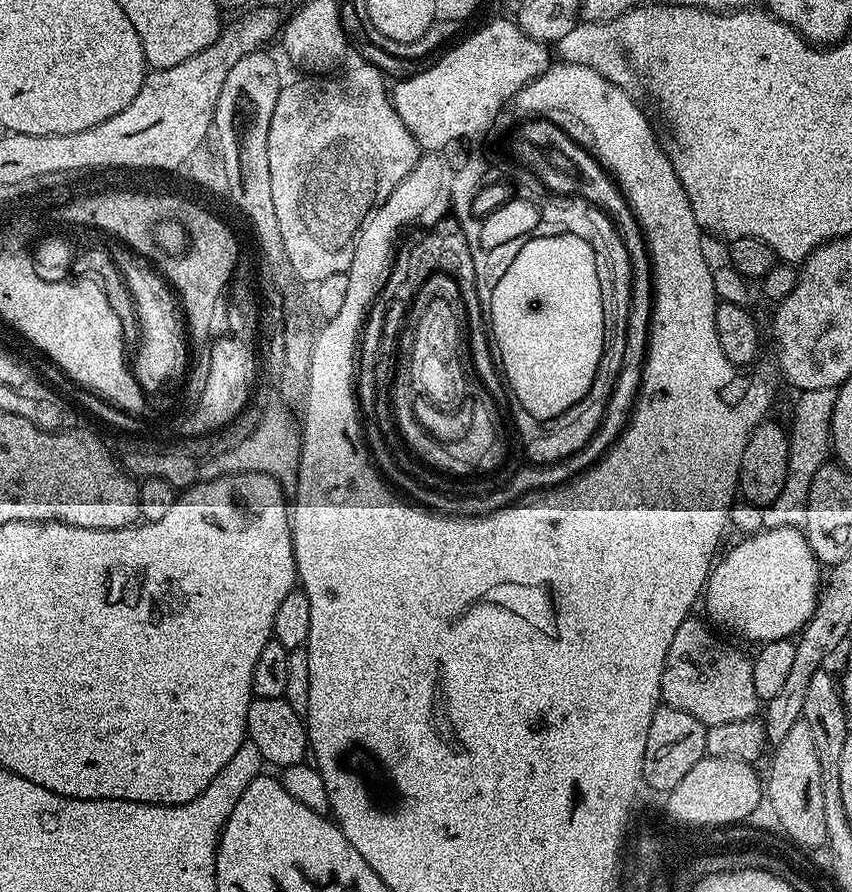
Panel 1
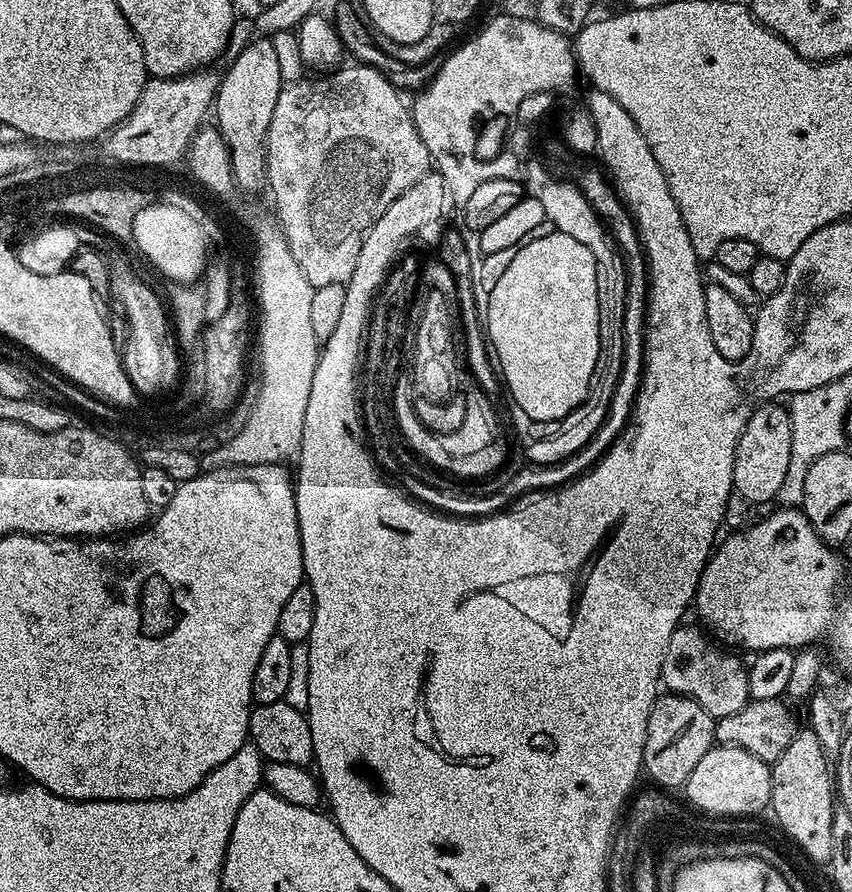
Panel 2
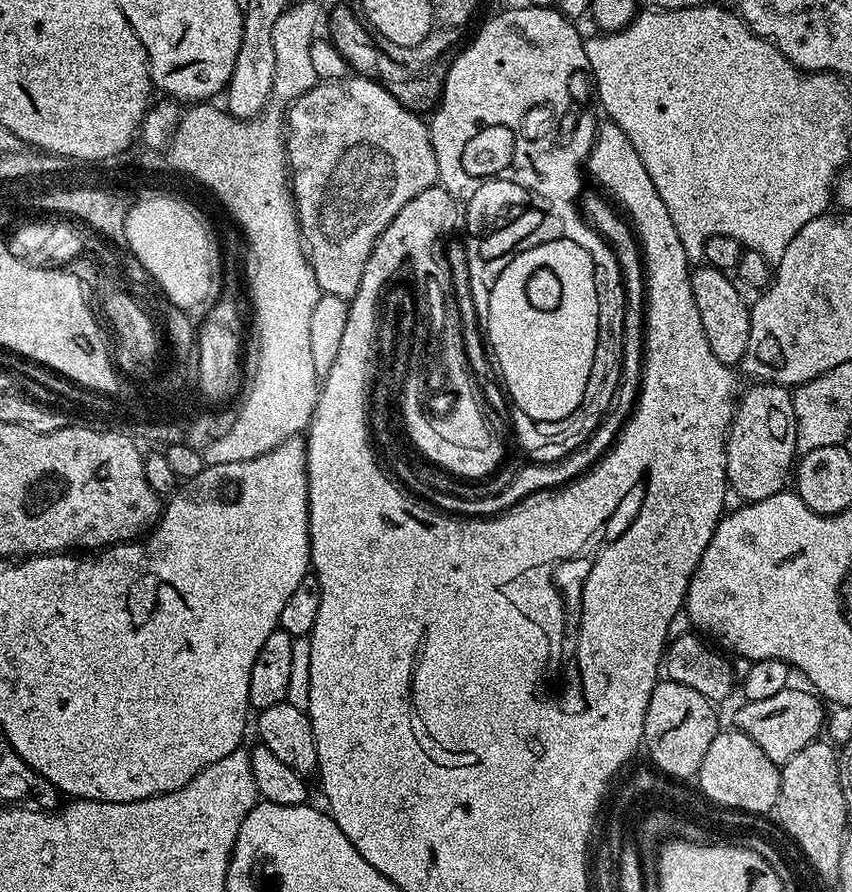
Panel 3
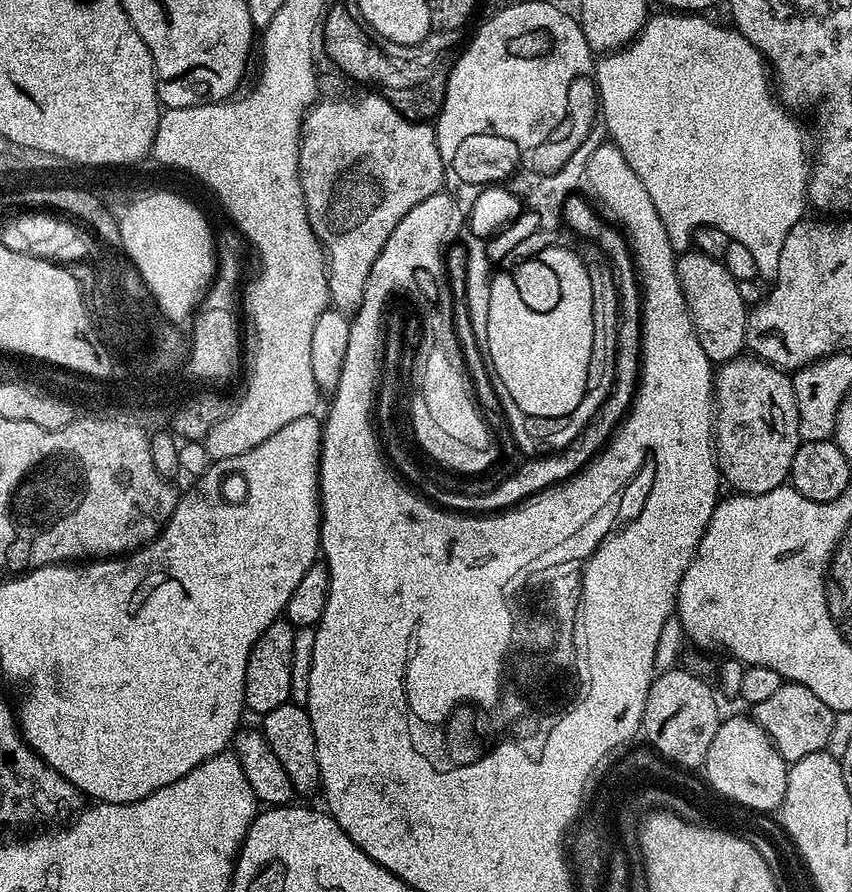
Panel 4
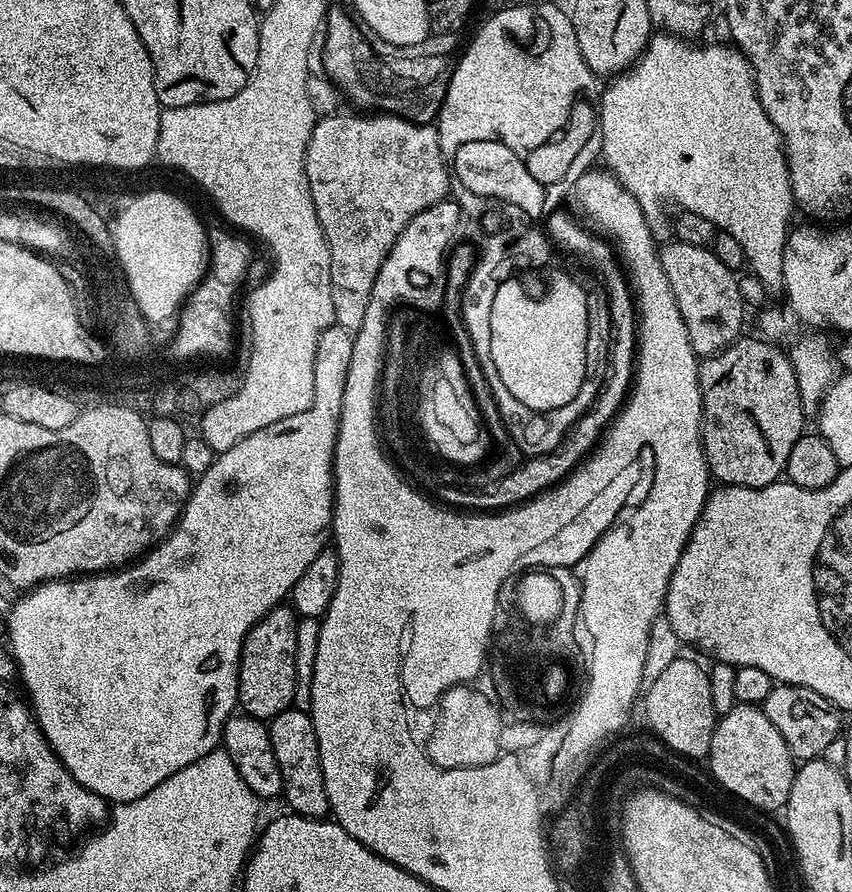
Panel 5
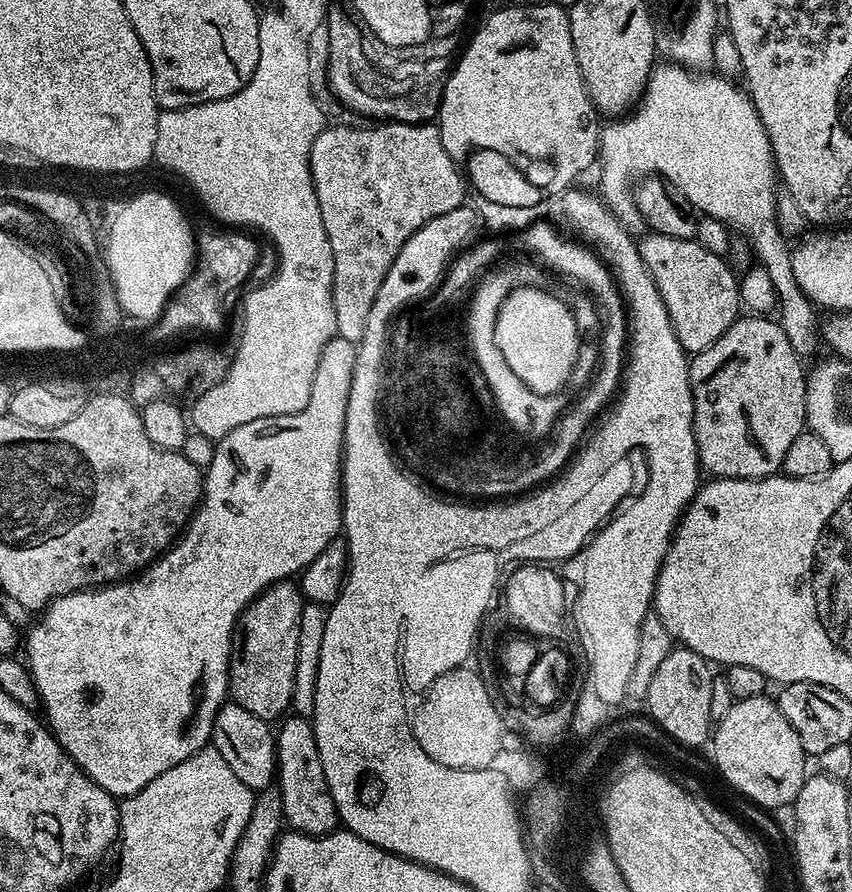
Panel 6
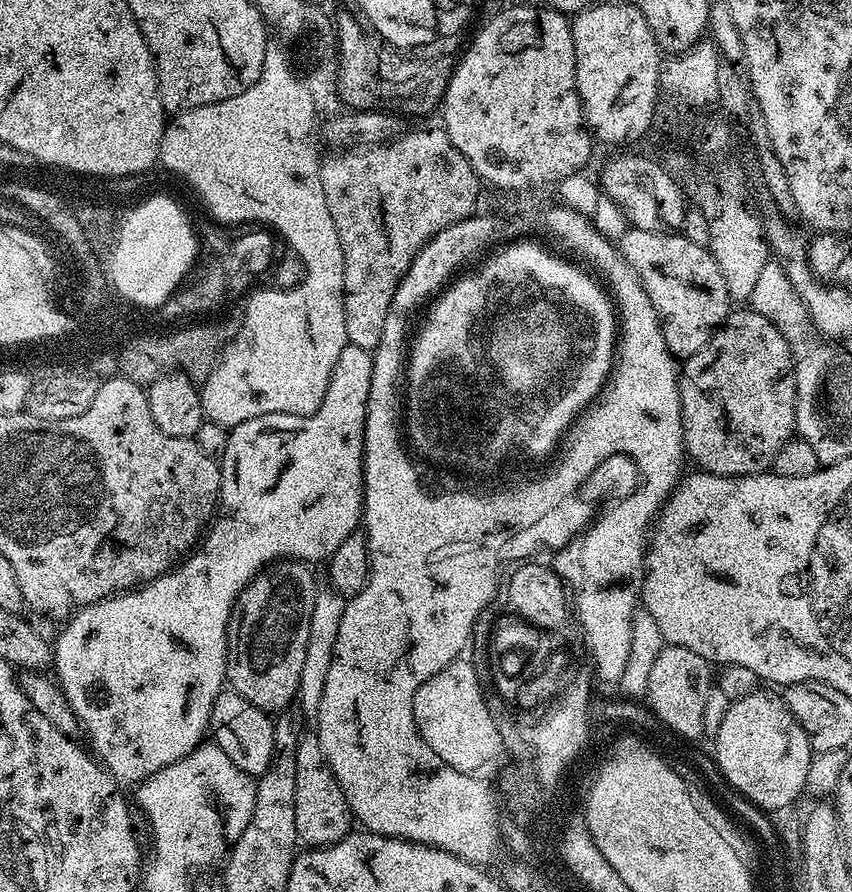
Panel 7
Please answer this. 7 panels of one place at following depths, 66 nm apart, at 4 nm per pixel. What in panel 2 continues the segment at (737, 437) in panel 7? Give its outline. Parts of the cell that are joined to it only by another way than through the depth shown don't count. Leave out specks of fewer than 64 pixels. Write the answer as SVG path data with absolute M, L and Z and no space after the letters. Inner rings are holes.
M764 402L751 413L752 416L743 421L740 441L734 454L734 474L732 475L732 486L735 495L749 500L752 504L764 504L775 501L778 494L778 486L786 478L786 466L790 466L790 414L787 407L780 402Z

